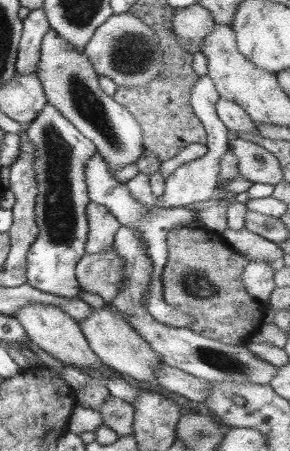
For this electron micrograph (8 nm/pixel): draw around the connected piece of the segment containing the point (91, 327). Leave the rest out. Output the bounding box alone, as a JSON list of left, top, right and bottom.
[78,309,165,381]

